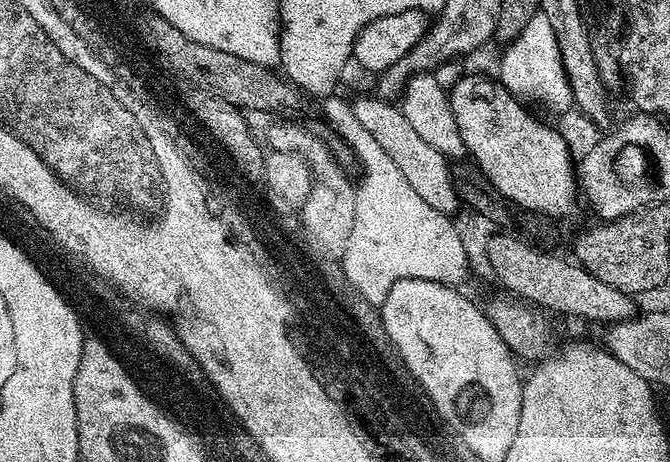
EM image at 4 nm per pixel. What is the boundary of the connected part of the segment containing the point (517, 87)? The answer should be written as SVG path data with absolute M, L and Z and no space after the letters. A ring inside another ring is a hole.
M542 14L530 18L522 34L518 34L518 38L505 48L508 49L500 56L498 79L513 96L523 98L525 101L537 100L552 112L564 112L567 108L573 107L570 82L562 66L562 54L558 50L558 38L554 38L550 18Z

